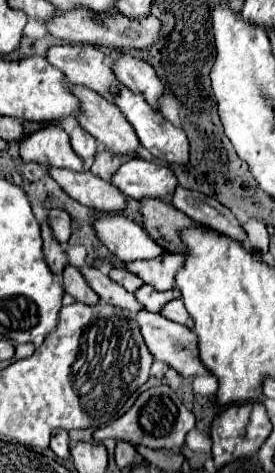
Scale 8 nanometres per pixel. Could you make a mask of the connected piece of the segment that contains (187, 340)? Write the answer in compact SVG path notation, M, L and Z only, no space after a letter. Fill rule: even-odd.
M138 311L136 313L136 323L140 327L140 333L144 337L144 343L148 351L154 355L154 359L168 363L172 369L176 369L182 377L192 377L192 375L206 375L206 367L198 359L198 345L196 345L196 335L192 329L178 325L160 313L150 313L150 311Z

